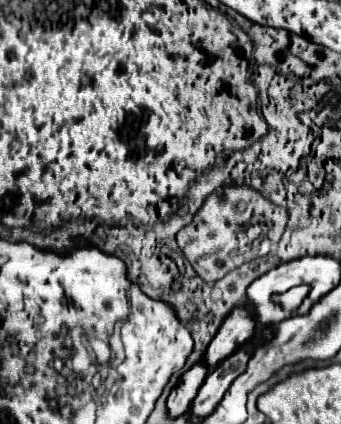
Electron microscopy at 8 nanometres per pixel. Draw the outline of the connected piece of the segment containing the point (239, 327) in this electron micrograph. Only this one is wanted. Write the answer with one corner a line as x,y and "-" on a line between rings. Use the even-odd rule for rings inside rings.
245,305
235,307
229,313
229,317
225,317
223,325
213,337
203,361
209,367
219,365
225,357
229,357
229,353
235,353
245,341
249,341
249,337
253,337
253,329
257,329
257,321
253,321
253,313
249,313

